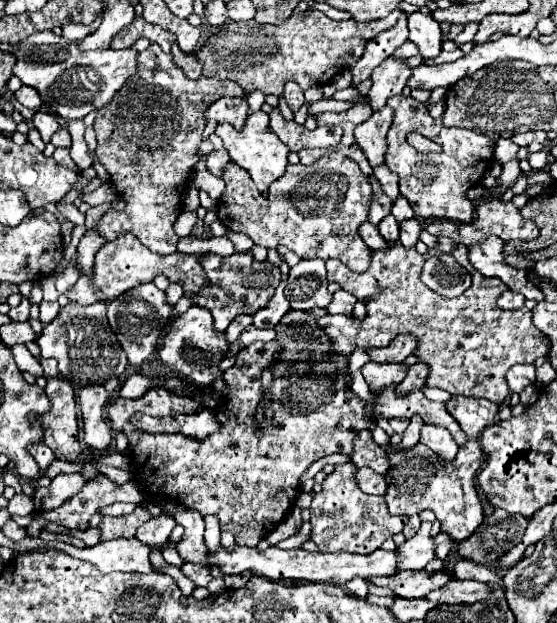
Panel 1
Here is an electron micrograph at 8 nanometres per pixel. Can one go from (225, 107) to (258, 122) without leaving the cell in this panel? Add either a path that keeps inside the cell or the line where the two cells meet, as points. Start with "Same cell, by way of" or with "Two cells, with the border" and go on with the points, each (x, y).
Two cells, with the border (217, 123), (229, 123), (229, 125), (234, 126), (236, 130), (242, 131), (249, 117)

